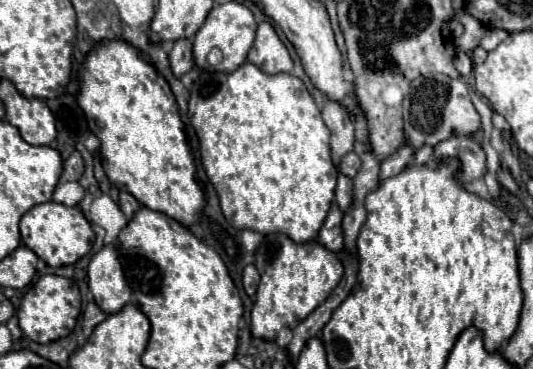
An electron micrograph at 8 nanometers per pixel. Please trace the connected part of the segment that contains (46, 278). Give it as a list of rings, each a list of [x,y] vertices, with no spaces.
[[[43,275],[23,297],[21,307],[17,311],[21,331],[37,343],[49,343],[53,339],[65,337],[77,323],[81,313],[81,297],[79,289],[71,279],[57,277],[57,275]]]

